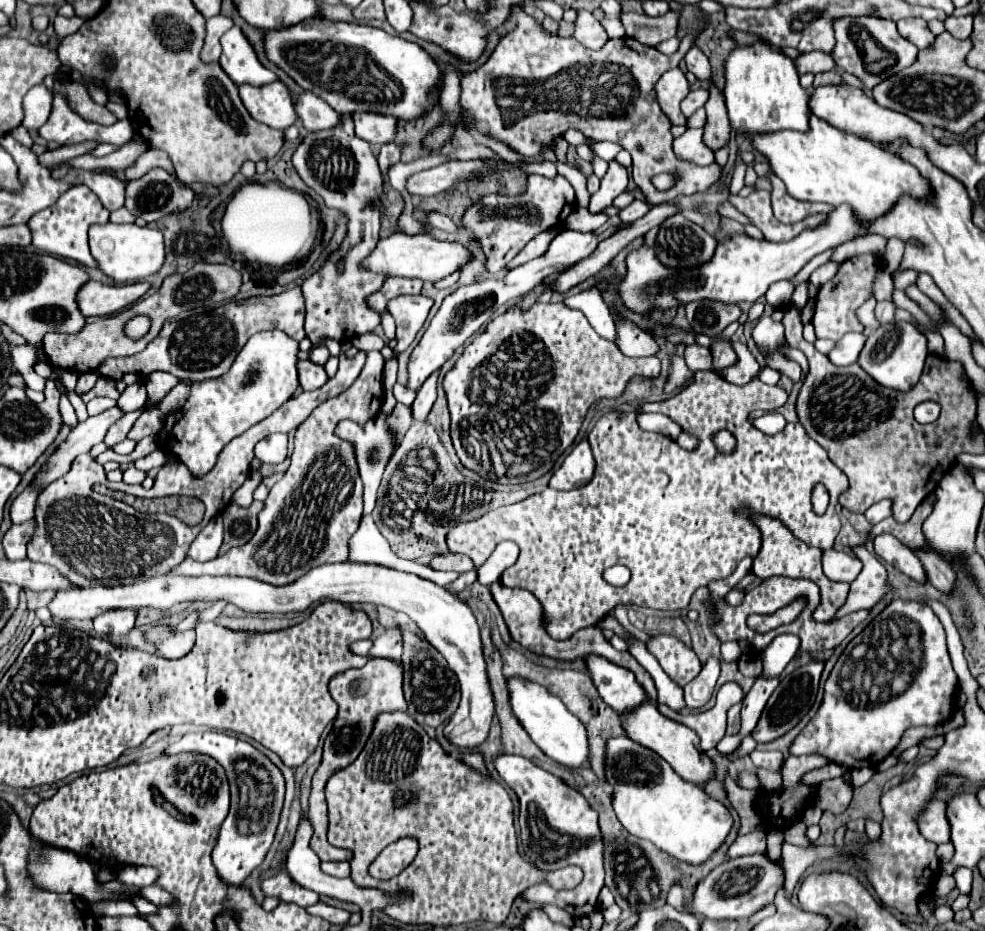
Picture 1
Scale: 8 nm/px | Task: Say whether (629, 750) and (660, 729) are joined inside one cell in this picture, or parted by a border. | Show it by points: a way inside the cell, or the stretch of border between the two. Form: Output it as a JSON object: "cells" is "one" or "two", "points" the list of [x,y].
{"cells":"two","points":[[626,736],[660,755],[682,779],[703,788]]}

